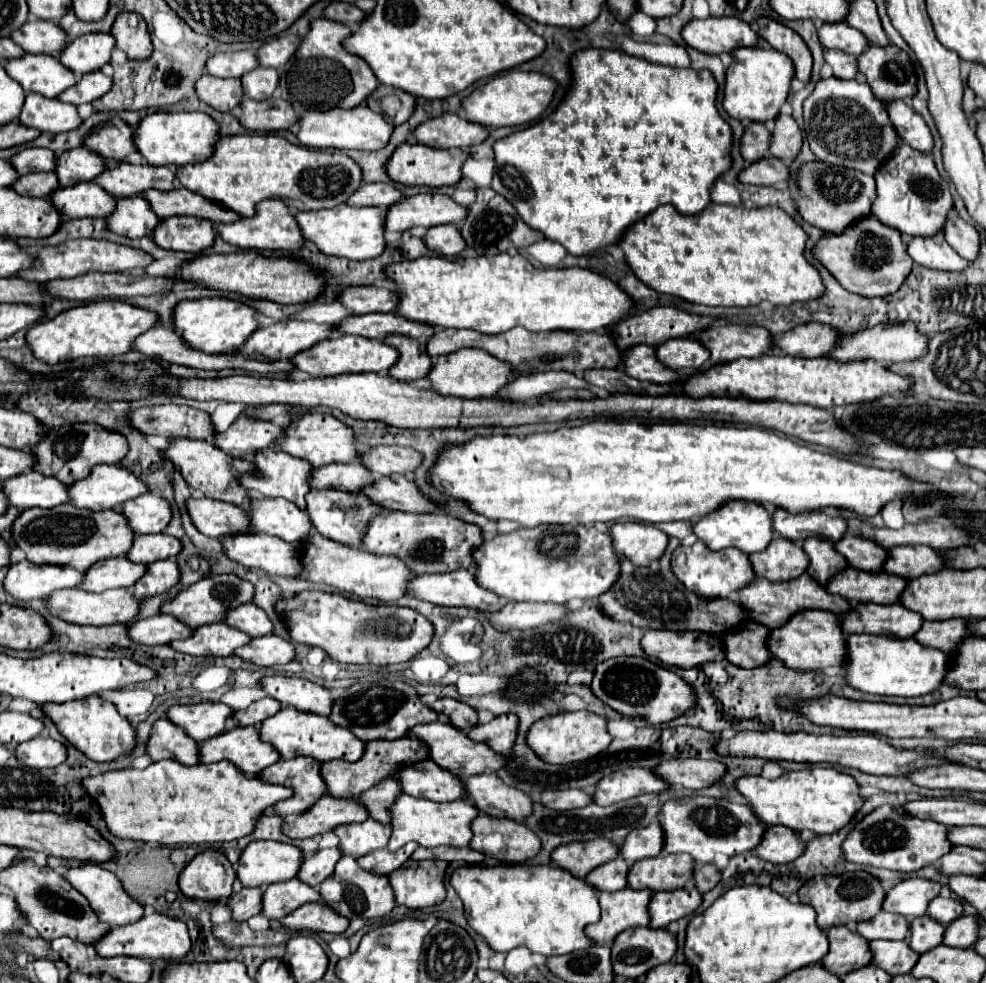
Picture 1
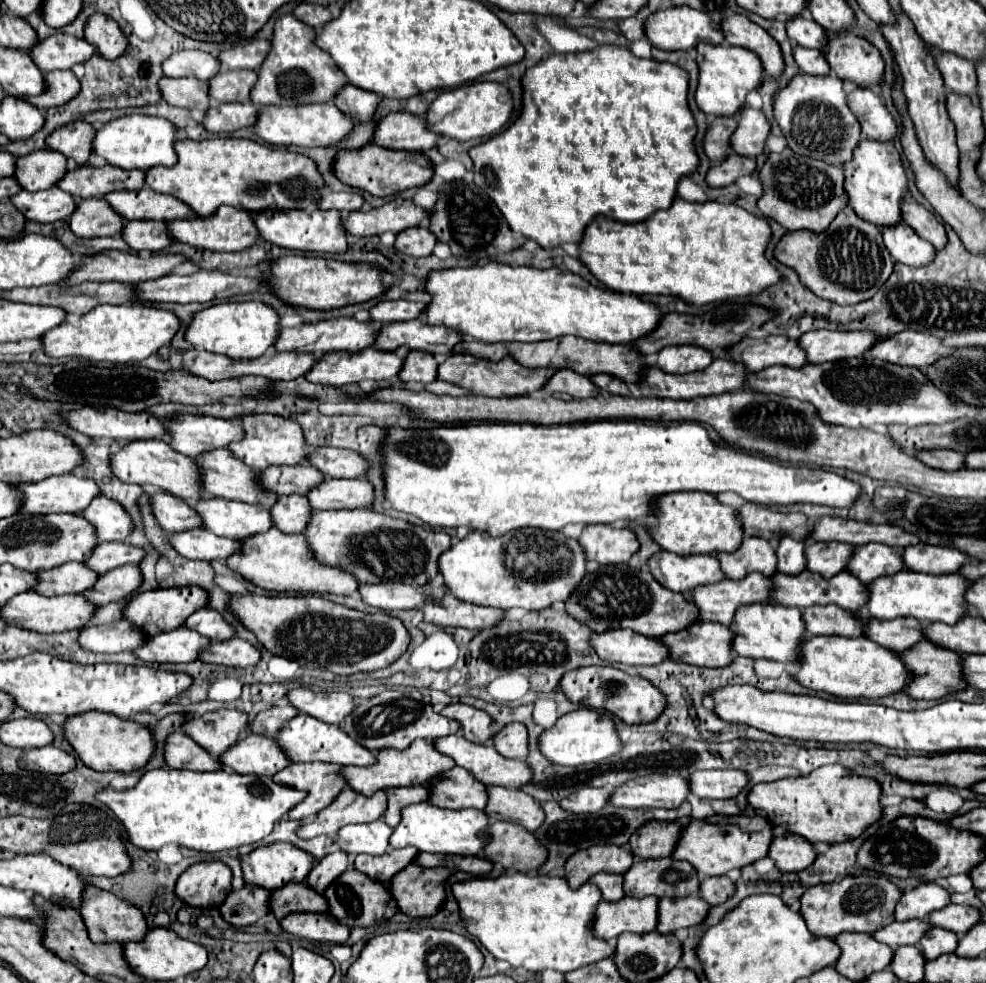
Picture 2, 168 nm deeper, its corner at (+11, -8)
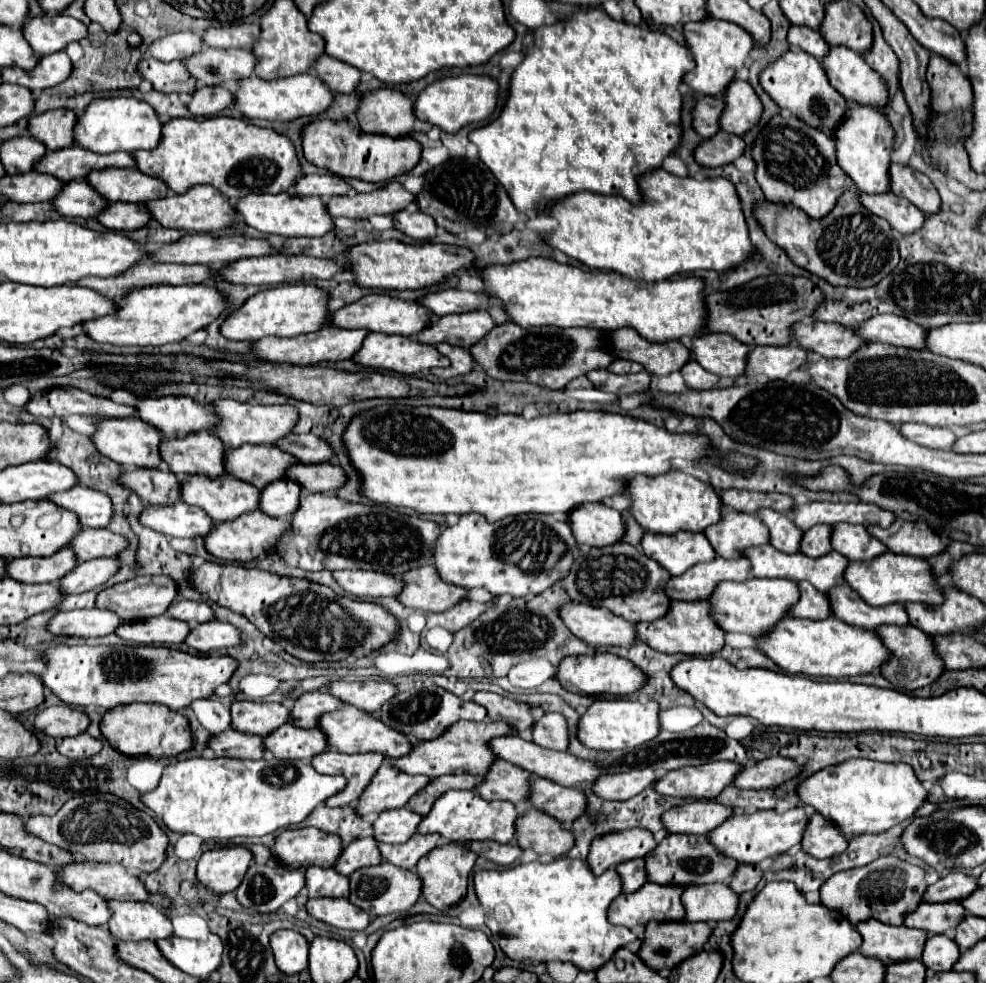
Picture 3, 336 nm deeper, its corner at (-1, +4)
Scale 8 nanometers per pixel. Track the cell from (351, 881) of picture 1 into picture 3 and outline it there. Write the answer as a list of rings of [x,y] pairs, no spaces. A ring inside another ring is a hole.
[[[380,863],[376,867],[364,867],[350,875],[350,901],[368,911],[372,917],[392,915],[408,911],[422,897],[422,881],[416,871],[400,869],[392,863]]]

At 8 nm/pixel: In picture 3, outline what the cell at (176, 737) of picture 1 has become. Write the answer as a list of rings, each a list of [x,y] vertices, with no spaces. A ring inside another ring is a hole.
[[[228,729],[210,739],[210,747],[216,751],[216,757],[236,757],[236,759],[262,759],[266,749],[262,737],[244,735],[240,731]]]

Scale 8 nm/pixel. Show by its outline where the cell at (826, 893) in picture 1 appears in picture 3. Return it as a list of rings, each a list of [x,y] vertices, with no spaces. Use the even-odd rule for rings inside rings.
[[[880,857],[864,867],[832,875],[820,887],[820,897],[822,905],[826,905],[828,909],[844,911],[852,925],[868,919],[878,919],[890,925],[902,925],[906,915],[910,915],[920,905],[926,887],[928,885],[922,867],[902,861],[898,857]]]

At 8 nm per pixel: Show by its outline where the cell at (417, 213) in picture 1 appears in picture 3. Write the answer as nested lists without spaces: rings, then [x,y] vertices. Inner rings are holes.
[[[392,181],[370,193],[332,197],[328,199],[326,209],[334,217],[368,219],[372,215],[394,215],[396,211],[402,211],[408,203],[412,203],[412,193],[406,191],[400,183]]]

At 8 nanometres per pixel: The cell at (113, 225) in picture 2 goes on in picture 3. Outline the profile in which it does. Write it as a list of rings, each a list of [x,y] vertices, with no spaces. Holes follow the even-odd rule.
[[[76,179],[62,185],[52,205],[62,217],[96,217],[104,209],[106,201],[92,191],[84,179]]]

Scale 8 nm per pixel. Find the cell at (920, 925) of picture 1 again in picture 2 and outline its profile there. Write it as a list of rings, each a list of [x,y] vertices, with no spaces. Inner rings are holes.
[[[932,927],[918,941],[918,949],[926,959],[936,959],[942,953],[952,953],[956,949],[956,943],[958,943],[958,937],[952,931]]]

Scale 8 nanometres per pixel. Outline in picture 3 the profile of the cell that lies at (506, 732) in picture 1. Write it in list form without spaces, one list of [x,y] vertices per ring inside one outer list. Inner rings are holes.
[[[546,713],[532,727],[532,741],[540,747],[566,751],[568,749],[568,723],[560,713]]]

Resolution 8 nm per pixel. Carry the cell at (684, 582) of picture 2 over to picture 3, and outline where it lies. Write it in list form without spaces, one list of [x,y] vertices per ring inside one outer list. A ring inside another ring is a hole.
[[[646,531],[640,545],[670,575],[680,575],[688,567],[716,557],[706,537],[702,533],[692,535],[690,531],[678,531],[676,535],[652,535],[652,531]]]

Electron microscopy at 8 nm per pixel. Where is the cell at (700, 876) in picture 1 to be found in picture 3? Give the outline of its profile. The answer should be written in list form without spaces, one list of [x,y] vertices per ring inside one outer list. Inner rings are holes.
[[[740,865],[736,875],[732,877],[730,881],[730,887],[736,891],[736,893],[746,893],[746,891],[752,891],[760,879],[762,879],[764,871],[758,867],[758,865]]]

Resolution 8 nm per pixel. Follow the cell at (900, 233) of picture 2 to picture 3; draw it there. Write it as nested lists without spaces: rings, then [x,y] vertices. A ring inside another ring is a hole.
[[[858,191],[858,199],[864,209],[886,219],[890,227],[902,235],[918,231],[924,225],[924,213],[916,205],[908,203],[908,199],[898,197],[892,191],[872,195]]]

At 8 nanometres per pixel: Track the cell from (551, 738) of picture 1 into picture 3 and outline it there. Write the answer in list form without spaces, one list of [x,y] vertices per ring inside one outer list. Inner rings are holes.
[[[600,699],[594,701],[588,711],[580,717],[578,723],[578,739],[598,751],[612,751],[612,749],[634,749],[646,741],[652,741],[660,733],[658,723],[660,705],[652,699],[648,701],[630,701],[630,699]]]

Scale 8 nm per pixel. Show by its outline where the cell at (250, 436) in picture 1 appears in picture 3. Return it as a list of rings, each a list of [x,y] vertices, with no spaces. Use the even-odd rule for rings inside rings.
[[[144,397],[134,407],[138,417],[156,427],[166,439],[178,439],[182,435],[190,435],[192,431],[210,431],[216,423],[216,415],[206,405],[194,403],[190,397]]]

